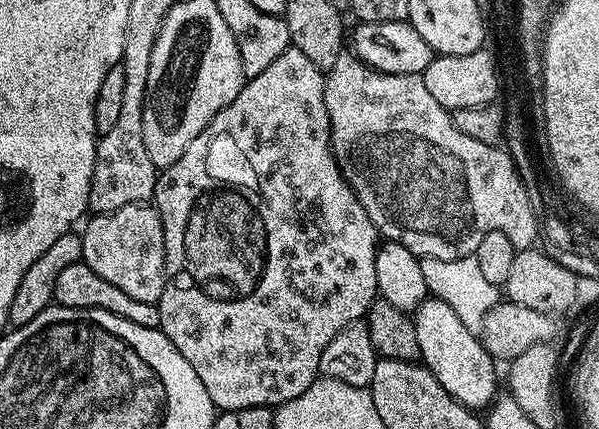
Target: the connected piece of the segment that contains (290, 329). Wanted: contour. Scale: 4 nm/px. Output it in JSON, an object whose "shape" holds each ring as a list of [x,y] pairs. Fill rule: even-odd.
{"shape":[[[290,44],[279,60],[274,60],[259,76],[248,79],[239,96],[231,100],[220,112],[187,144],[183,156],[175,160],[175,164],[164,167],[157,175],[157,183],[153,189],[152,205],[161,217],[163,224],[163,240],[165,241],[165,287],[161,299],[156,302],[160,329],[179,348],[179,356],[195,368],[195,376],[203,380],[203,388],[207,388],[207,396],[211,396],[214,407],[218,411],[242,410],[267,406],[280,408],[287,400],[295,400],[319,377],[319,356],[323,356],[323,348],[335,340],[335,336],[364,319],[369,313],[369,305],[378,297],[375,284],[375,256],[379,245],[379,235],[375,224],[367,216],[363,204],[355,196],[355,192],[345,183],[333,156],[329,140],[329,117],[325,103],[325,74],[322,67],[313,59],[303,56],[299,48]]]}

